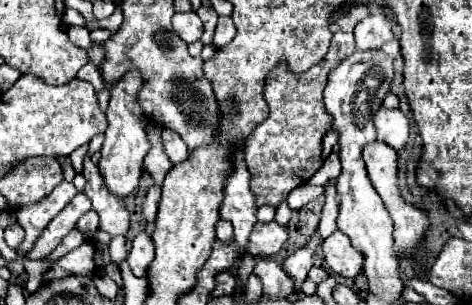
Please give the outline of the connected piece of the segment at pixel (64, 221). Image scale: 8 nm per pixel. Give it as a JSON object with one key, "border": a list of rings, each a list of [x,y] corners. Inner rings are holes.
{"border":[[[80,192],[74,196],[74,200],[44,228],[42,236],[34,242],[34,246],[26,252],[26,260],[42,260],[62,242],[62,238],[76,226],[78,218],[86,214],[92,208],[90,200]]]}

